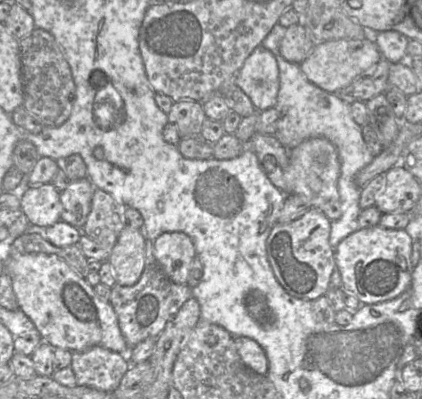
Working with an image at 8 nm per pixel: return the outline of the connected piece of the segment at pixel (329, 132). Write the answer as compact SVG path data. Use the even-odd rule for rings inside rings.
M277 23L261 44L275 56L279 68L280 87L274 107L278 110L280 118L274 136L288 150L314 137L324 137L337 148L341 164L341 174L338 180L341 216L339 219L332 221L329 239L330 245L335 248L348 235L359 230L358 216L361 212L359 206L361 189L355 184L354 178L359 170L373 160L375 155L363 139L362 127L351 116L350 104L341 100L335 94L324 91L311 83L299 64L289 62L281 55L280 42L285 35L286 28Z

